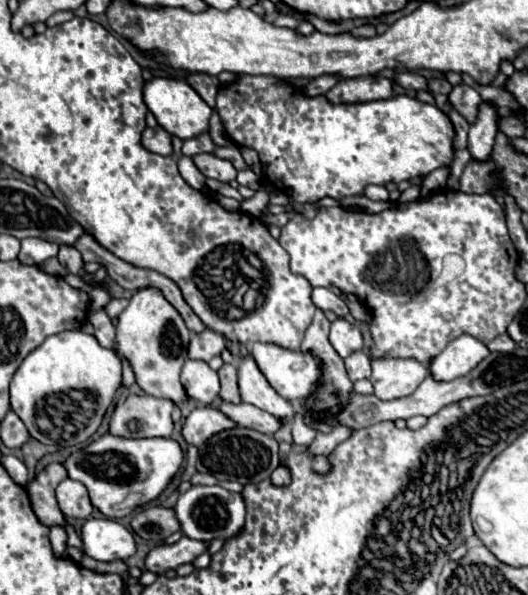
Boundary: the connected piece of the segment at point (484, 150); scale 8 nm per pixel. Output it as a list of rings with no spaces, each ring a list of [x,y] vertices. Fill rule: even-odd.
[[[481,101],[477,121],[469,129],[469,151],[471,157],[477,161],[489,159],[493,151],[493,141],[499,131],[499,113],[495,103],[491,101]]]

